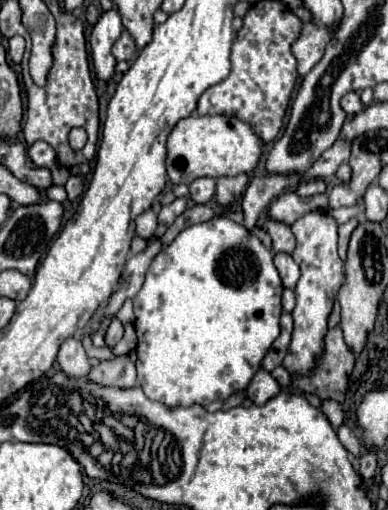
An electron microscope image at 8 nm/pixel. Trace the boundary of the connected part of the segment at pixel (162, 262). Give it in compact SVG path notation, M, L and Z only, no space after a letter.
M212 217L206 223L184 229L154 257L144 287L134 297L138 385L148 399L160 401L166 407L190 407L196 403L206 407L216 399L224 401L250 385L268 347L280 335L282 281L272 263L274 255L258 237L238 237L238 233L250 231L226 217Z

